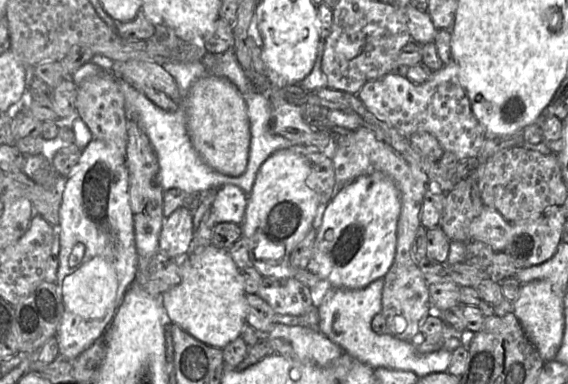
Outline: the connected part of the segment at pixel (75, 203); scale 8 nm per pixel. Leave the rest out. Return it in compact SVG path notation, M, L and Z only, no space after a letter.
M94 138L66 178L59 235L56 285L63 314L56 337L59 354L74 359L102 339L138 270L126 158L104 141Z

